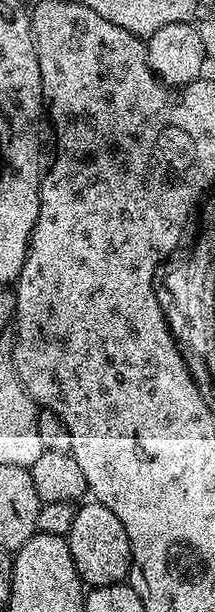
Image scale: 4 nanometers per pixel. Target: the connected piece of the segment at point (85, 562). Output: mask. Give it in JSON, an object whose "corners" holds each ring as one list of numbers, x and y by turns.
{"corners":[[83,505,77,508,74,527,70,527,66,538,81,582,88,587,127,582,132,568,132,552,126,527,122,527,122,519,118,519,118,515,114,515,114,511,110,511,110,507,105,505]]}

